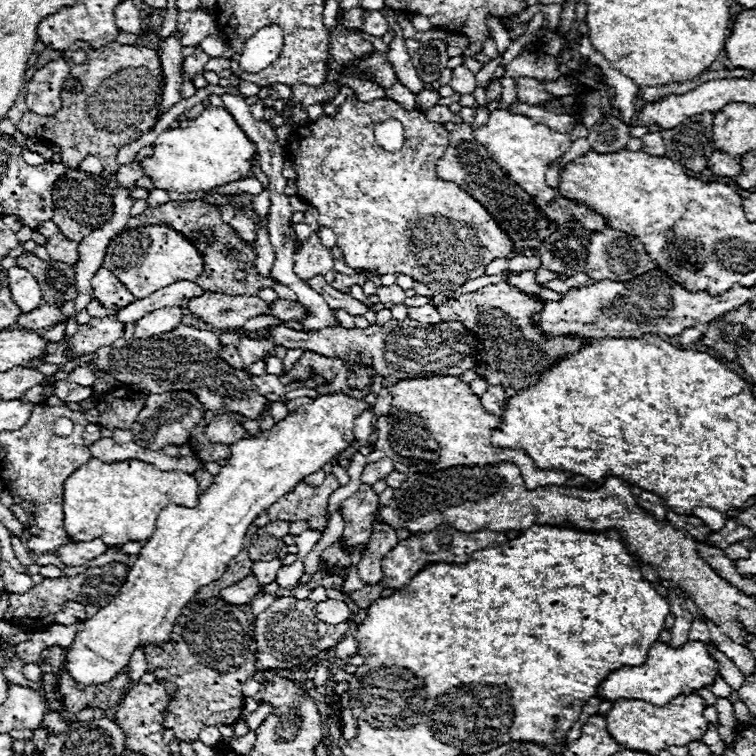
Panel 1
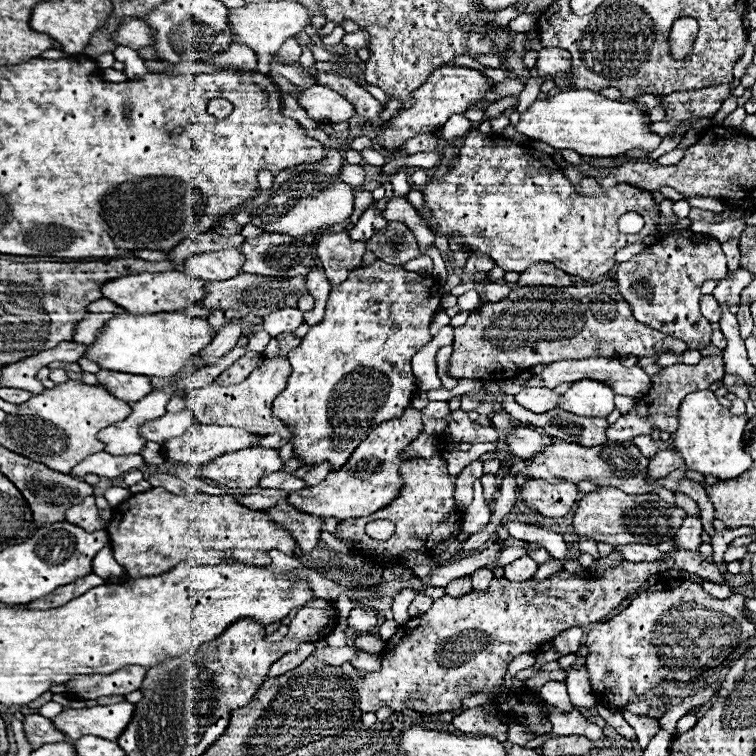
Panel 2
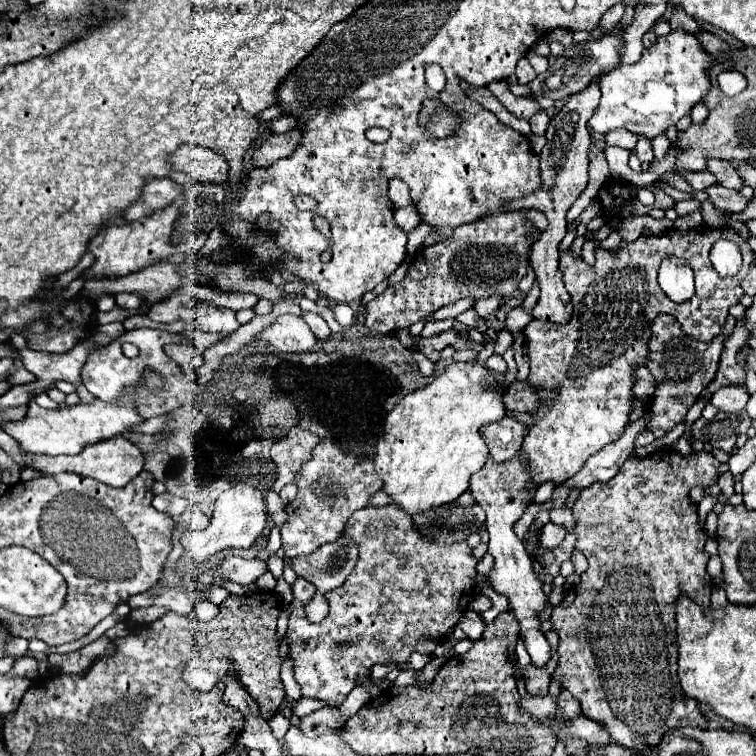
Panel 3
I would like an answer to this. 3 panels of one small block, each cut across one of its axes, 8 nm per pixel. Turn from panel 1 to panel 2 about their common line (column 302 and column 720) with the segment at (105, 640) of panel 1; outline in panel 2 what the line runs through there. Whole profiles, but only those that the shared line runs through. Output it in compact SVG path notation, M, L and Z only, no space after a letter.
M698 390L688 394L680 404L678 430L672 434L672 446L684 458L688 470L696 470L704 476L718 476L720 480L732 480L752 466L752 458L742 446L746 422L746 415L730 414L728 408L720 406L714 392Z

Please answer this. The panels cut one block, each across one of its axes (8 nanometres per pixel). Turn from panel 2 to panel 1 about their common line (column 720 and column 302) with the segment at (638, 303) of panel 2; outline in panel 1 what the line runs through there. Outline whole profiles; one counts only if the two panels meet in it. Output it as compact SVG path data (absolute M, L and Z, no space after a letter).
M314 234L310 240L302 242L302 250L294 254L294 272L302 276L302 280L308 280L316 274L326 274L332 270L332 252L324 248Z

